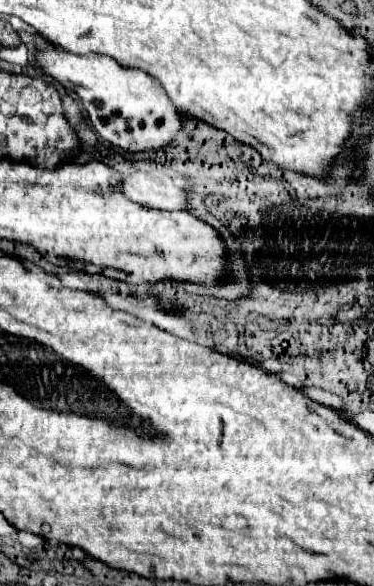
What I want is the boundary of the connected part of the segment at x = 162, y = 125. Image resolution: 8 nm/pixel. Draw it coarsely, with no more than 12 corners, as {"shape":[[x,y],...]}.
{"shape":[[37,52],[97,134],[157,152],[181,130],[161,84],[101,54]]}

